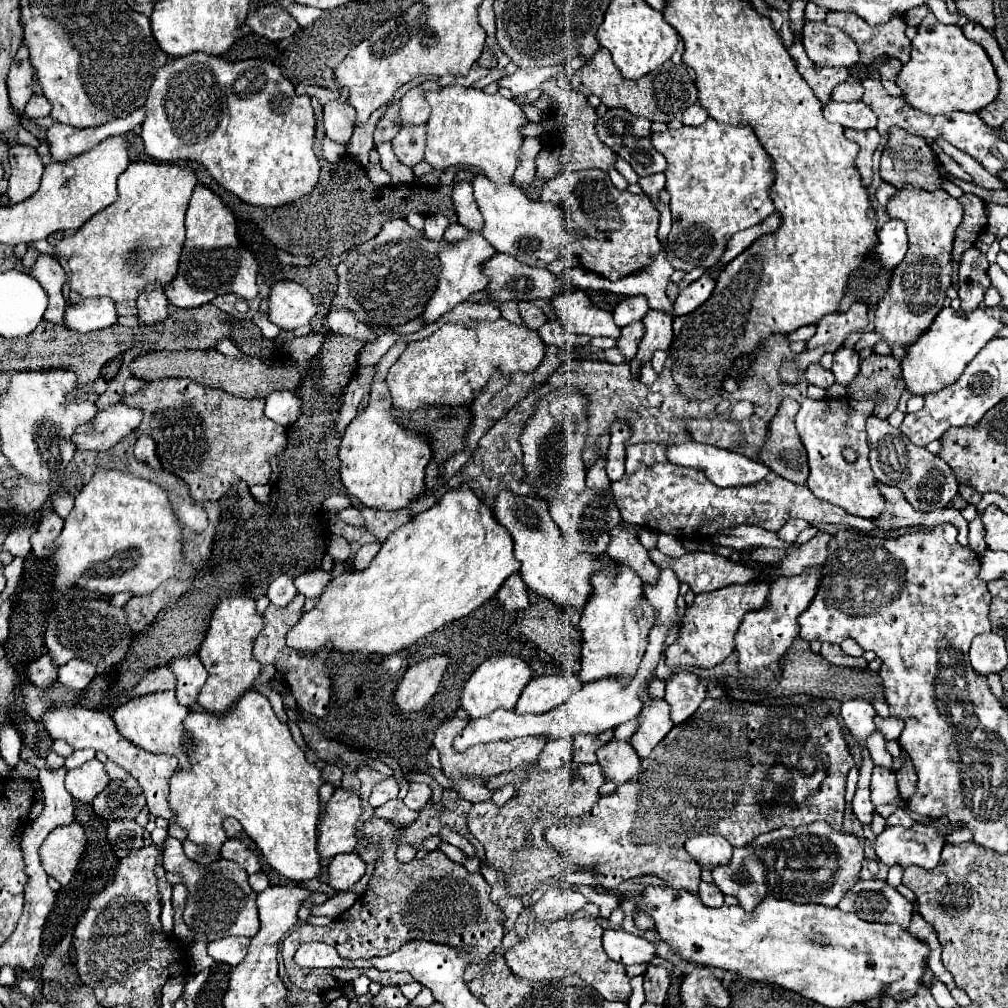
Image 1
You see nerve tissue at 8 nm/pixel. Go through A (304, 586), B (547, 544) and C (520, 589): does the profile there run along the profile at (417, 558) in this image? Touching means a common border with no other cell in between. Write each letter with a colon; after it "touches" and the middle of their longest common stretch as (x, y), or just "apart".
A: touches (325, 588)
B: touches (510, 536)
C: touches (505, 582)

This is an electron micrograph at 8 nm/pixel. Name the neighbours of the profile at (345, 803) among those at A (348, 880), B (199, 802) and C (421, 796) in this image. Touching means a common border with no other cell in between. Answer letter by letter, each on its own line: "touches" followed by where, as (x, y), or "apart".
A: touches (343, 853)
B: touches (315, 839)
C: apart

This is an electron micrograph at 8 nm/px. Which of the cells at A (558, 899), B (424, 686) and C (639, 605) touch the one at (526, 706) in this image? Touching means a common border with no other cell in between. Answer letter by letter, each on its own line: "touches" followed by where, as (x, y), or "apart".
A: apart
B: apart
C: touches (578, 677)

